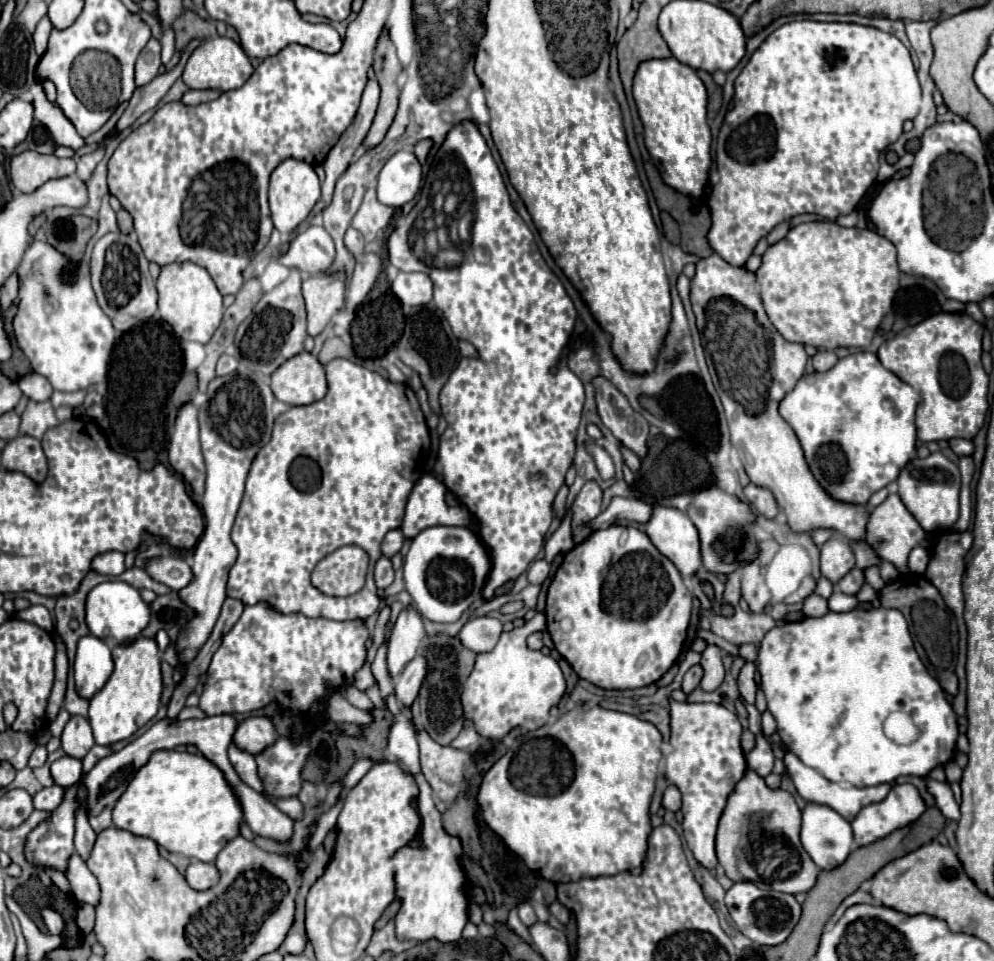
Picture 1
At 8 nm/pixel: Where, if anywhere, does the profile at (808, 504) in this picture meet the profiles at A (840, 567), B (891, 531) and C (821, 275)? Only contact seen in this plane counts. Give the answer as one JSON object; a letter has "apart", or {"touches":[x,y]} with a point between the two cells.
{"A":{"touches":[845,539]},"B":{"touches":[866,525]},"C":{"touches":[768,317]}}

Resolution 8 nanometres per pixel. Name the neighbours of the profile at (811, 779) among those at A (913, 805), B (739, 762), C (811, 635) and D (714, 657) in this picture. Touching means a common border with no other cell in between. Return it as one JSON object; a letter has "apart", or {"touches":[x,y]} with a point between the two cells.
{"A":{"touches":[871,804]},"B":"apart","C":{"touches":[804,763]},"D":"apart"}

